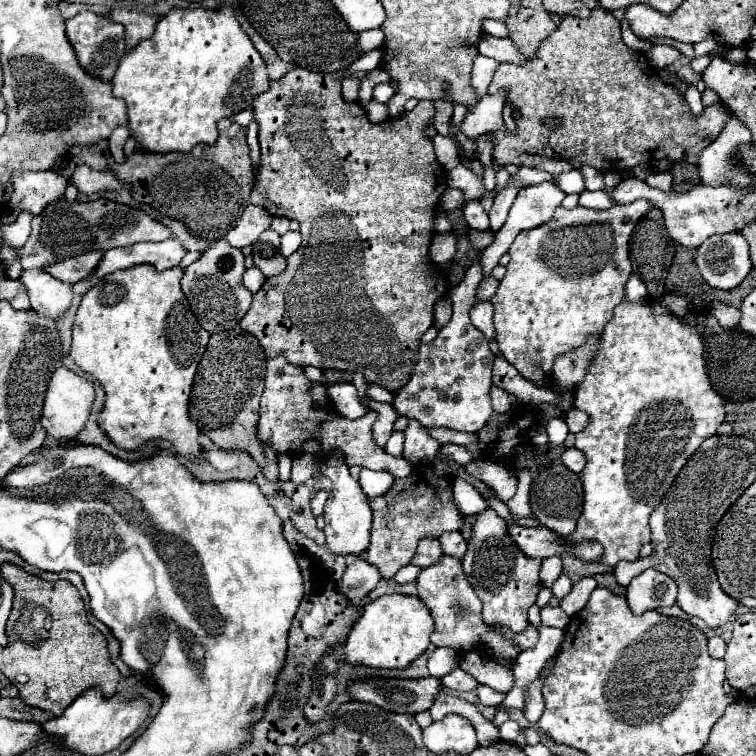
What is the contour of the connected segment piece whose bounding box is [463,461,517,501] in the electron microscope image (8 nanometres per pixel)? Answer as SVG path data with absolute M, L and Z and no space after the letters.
M471 461L467 467L463 467L469 475L481 479L489 487L495 489L499 501L509 501L517 491L517 479L511 477L509 467L493 461Z

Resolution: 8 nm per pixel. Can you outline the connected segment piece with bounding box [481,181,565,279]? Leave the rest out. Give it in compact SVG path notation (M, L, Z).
M545 181L545 183L539 183L539 185L531 185L531 187L521 189L521 191L519 191L519 197L515 199L515 203L513 203L513 207L511 207L511 211L509 211L509 217L507 217L505 225L501 227L501 231L495 233L493 245L489 245L487 249L481 251L483 279L485 279L485 277L491 277L491 271L499 265L499 257L501 257L503 253L507 253L507 249L509 249L511 243L513 243L513 239L515 239L521 231L525 231L525 229L533 229L533 227L539 227L539 225L547 223L547 221L553 217L555 209L561 205L563 199L565 199L565 193L563 193L555 183L547 183L547 181Z

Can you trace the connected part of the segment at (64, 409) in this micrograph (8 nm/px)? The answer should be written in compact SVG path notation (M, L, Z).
M57 367L49 379L47 393L45 393L45 403L43 403L43 417L41 425L43 429L55 437L57 441L71 441L83 427L91 411L91 403L95 399L95 389L93 383L89 383L85 377L79 377L67 367Z

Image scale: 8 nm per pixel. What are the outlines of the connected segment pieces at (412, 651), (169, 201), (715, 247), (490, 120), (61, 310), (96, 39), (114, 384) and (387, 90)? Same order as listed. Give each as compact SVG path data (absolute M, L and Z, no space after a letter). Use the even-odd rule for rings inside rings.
M383 595L363 607L359 621L351 627L345 643L345 661L349 665L365 665L377 669L407 669L429 647L433 619L427 605L419 597Z
M233 119L219 121L219 139L215 145L197 145L189 153L141 153L135 151L125 163L111 163L115 177L131 187L139 203L147 203L159 213L181 221L195 237L217 241L225 237L249 205L249 193L255 183L251 169L245 129Z
M735 231L715 235L697 249L695 263L711 287L733 289L751 271L749 243Z
M497 91L495 95L485 95L483 99L479 99L471 109L467 109L467 115L463 117L459 131L469 137L475 139L487 131L495 131L495 129L503 129L503 105L505 105L505 93Z
M43 269L23 271L21 281L29 291L33 311L37 311L39 315L57 321L71 307L71 299L73 299L71 285L51 277L47 271Z
M83 11L71 19L67 19L65 25L65 33L67 39L77 55L79 65L83 67L85 73L101 79L101 81L109 81L121 61L121 57L125 55L125 39L123 39L123 27L113 23L111 19L103 17L103 15L95 15L91 11Z
M137 265L125 271L115 271L95 283L77 309L73 323L71 357L75 363L91 375L105 391L105 403L99 413L99 425L107 433L109 441L123 451L135 451L147 441L165 439L175 445L177 453L197 461L201 459L201 429L189 417L191 387L197 373L197 363L209 341L209 333L197 323L187 299L179 287L183 269L173 267L157 273L151 265Z
M381 83L381 85L377 85L375 89L373 89L373 99L377 101L377 103L387 103L391 97L393 97L393 87L391 87L391 83Z

